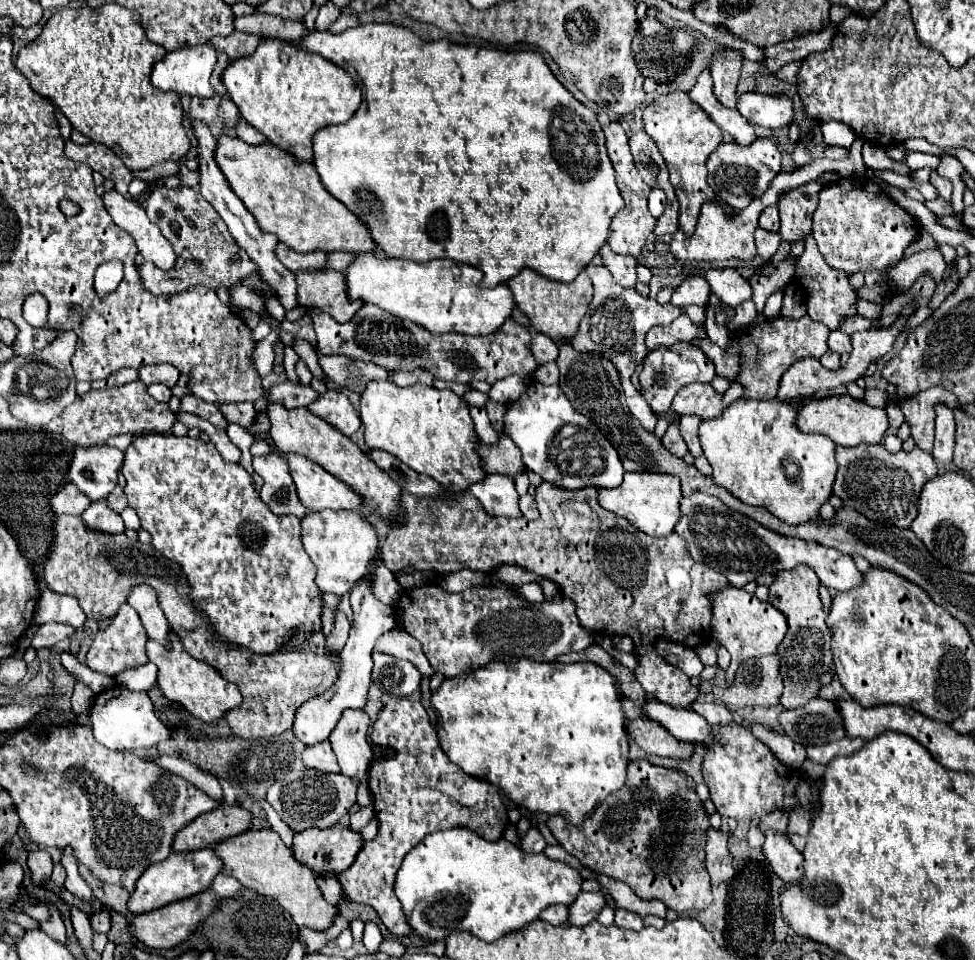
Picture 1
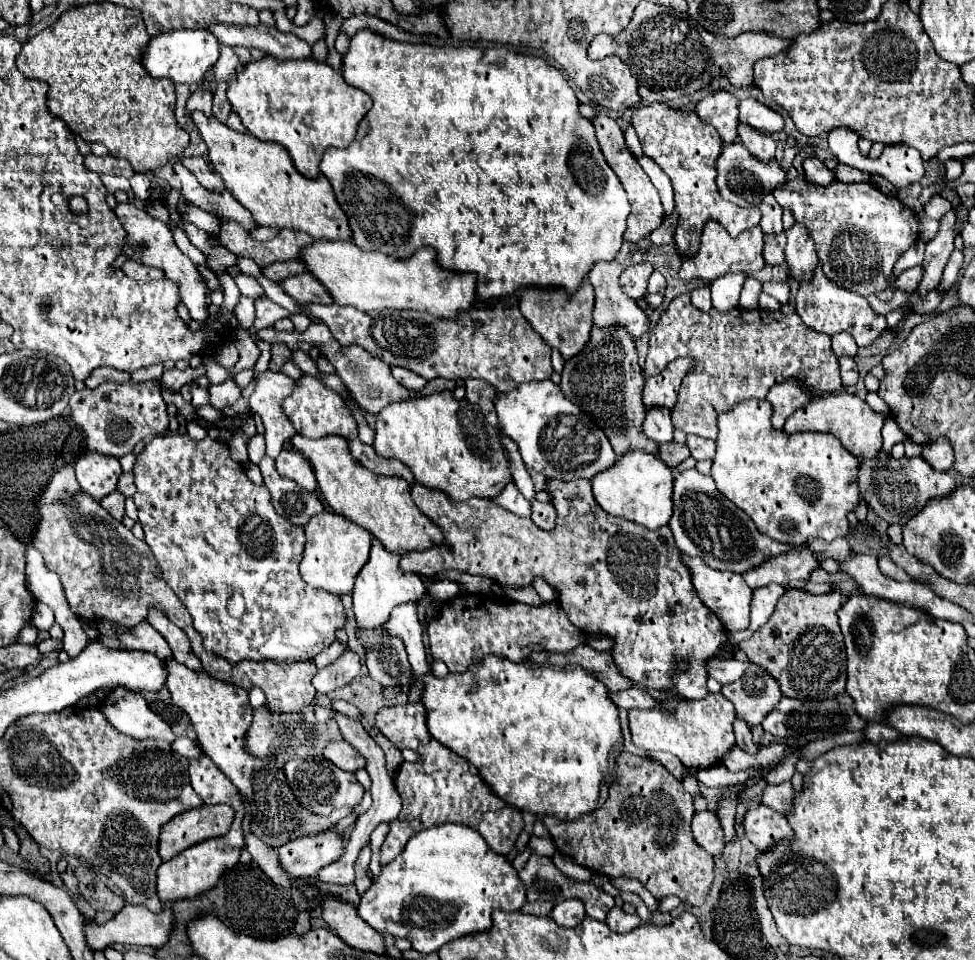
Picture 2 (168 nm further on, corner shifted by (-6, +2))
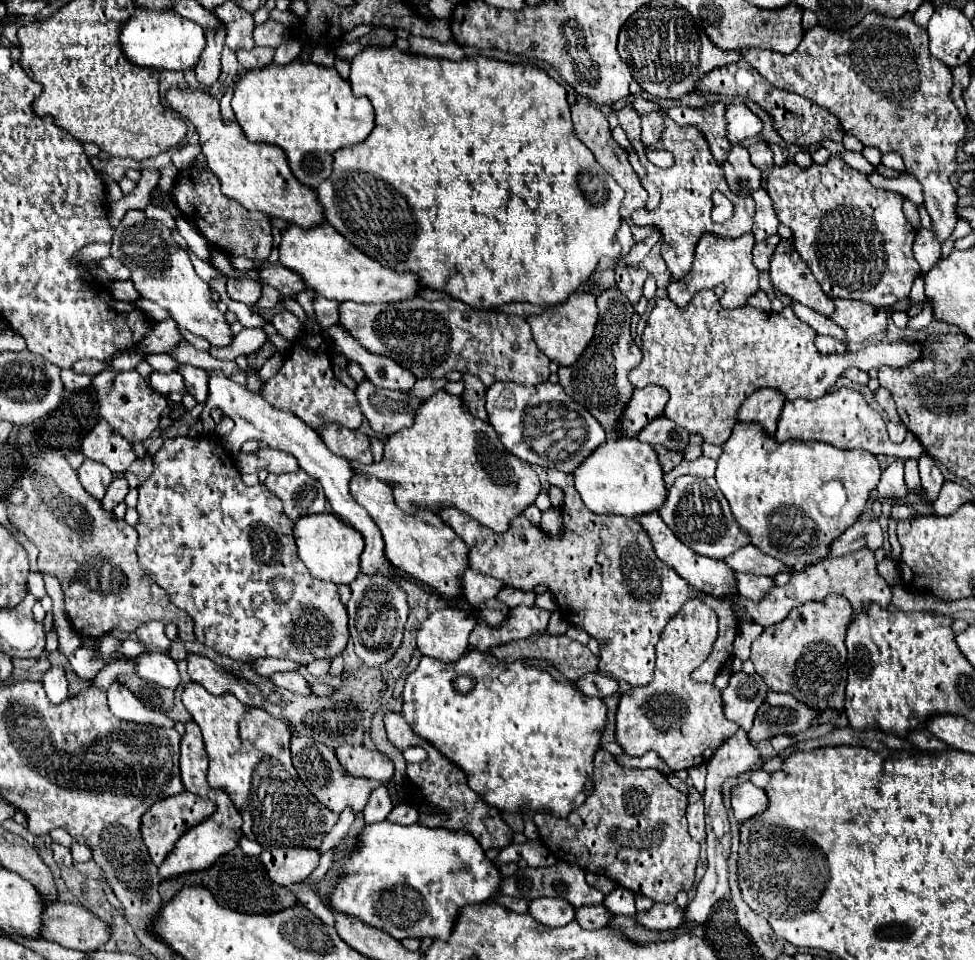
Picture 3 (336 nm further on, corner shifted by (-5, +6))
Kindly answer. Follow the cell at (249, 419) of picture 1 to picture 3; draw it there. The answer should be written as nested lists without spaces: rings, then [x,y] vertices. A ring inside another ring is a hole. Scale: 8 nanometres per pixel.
[[[182,365],[178,371],[186,377],[188,393],[194,395],[198,403],[204,403],[208,397],[208,373],[194,365]]]

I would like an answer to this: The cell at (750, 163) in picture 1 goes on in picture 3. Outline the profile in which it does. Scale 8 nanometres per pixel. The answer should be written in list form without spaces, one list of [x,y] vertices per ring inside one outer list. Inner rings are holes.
[[[740,143],[732,145],[726,161],[722,163],[722,169],[730,191],[738,197],[748,197],[762,183],[762,171],[752,165],[748,149]]]

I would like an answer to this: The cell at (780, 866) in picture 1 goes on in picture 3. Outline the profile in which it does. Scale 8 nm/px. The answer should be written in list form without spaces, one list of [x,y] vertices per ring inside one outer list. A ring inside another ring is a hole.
[[[734,783],[732,785],[732,809],[738,823],[744,823],[768,809],[768,795],[756,785]]]

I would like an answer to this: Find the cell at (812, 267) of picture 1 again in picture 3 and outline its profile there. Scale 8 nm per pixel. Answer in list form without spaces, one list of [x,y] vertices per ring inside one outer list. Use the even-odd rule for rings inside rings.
[[[838,297],[832,301],[834,313],[830,315],[830,319],[844,329],[848,343],[864,343],[866,339],[882,333],[888,325],[888,315],[884,307]]]

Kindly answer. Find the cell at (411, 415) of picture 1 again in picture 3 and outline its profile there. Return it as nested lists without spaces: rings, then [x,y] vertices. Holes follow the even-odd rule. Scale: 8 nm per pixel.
[[[440,389],[434,397],[426,399],[414,415],[414,423],[406,429],[400,429],[386,437],[384,443],[384,457],[376,465],[356,465],[366,475],[374,475],[382,481],[390,481],[394,487],[394,499],[398,501],[398,507],[402,511],[410,511],[414,507],[448,507],[454,505],[460,511],[470,513],[476,517],[482,525],[496,529],[496,533],[502,533],[510,519],[520,515],[526,505],[532,505],[538,491],[540,481],[530,463],[524,463],[522,459],[508,453],[502,443],[498,441],[498,435],[494,433],[492,425],[486,421],[480,421],[470,413],[470,409],[464,405],[462,397],[450,395],[444,389]]]

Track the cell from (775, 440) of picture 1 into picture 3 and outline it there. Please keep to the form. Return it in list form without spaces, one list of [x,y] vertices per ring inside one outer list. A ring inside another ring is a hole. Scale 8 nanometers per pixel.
[[[754,423],[734,425],[732,435],[722,449],[714,477],[728,499],[736,521],[744,531],[752,533],[752,545],[758,545],[764,553],[784,561],[786,565],[794,565],[796,569],[822,559],[828,553],[830,543],[856,523],[858,515],[868,507],[868,495],[878,485],[882,473],[872,453],[834,449],[820,441],[778,443],[774,437],[764,433],[762,425]]]

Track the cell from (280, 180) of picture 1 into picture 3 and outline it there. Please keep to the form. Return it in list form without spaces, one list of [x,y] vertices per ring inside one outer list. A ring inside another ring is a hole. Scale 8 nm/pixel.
[[[168,89],[166,101],[174,111],[188,119],[198,135],[202,153],[208,159],[208,167],[222,183],[222,193],[230,199],[236,199],[248,211],[260,211],[272,217],[280,217],[298,227],[322,225],[326,221],[324,207],[318,201],[318,193],[312,187],[306,187],[296,181],[286,161],[286,153],[280,147],[270,143],[252,143],[242,133],[236,121],[224,121],[220,115],[218,99],[212,99],[208,93],[194,89]]]

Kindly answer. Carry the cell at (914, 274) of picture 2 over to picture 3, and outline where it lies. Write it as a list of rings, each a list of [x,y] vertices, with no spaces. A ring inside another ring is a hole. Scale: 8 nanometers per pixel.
[[[918,229],[916,241],[914,241],[914,257],[920,265],[920,271],[928,273],[930,267],[938,261],[940,257],[940,243],[938,239],[932,235],[930,229]]]

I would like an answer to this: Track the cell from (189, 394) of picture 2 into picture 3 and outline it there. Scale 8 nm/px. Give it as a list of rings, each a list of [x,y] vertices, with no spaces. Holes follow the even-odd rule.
[[[154,371],[150,375],[150,385],[162,393],[162,395],[170,395],[170,393],[186,393],[186,385],[184,385],[184,377],[178,371],[172,373],[158,373]]]

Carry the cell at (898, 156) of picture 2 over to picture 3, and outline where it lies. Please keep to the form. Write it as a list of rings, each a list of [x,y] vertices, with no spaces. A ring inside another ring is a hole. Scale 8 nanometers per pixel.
[[[886,153],[882,155],[881,164],[888,169],[896,169],[896,171],[904,171],[904,163],[902,163],[902,157],[900,153]]]

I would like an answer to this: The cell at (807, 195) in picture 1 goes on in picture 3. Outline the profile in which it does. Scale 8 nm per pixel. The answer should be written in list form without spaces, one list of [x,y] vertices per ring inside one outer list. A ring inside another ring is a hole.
[[[782,239],[778,243],[770,261],[770,279],[772,285],[786,293],[790,299],[822,315],[830,315],[834,311],[834,305],[830,305],[830,297],[822,293],[810,267],[806,265],[806,261],[802,261],[790,239]]]

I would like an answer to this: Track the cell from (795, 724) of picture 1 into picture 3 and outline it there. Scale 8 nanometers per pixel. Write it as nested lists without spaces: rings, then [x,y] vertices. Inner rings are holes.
[[[768,691],[766,701],[756,713],[754,727],[748,731],[748,737],[752,743],[758,743],[776,735],[798,735],[810,729],[820,715],[820,709],[800,703],[790,693]]]

